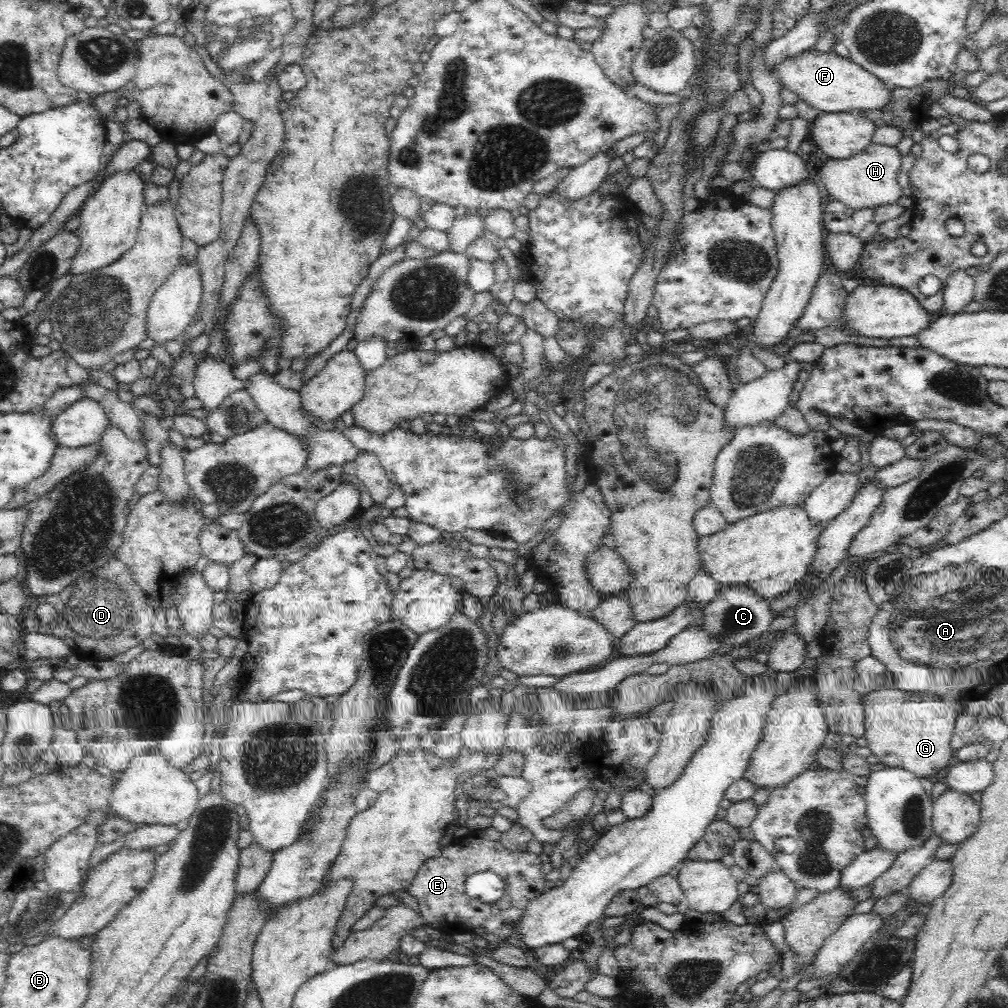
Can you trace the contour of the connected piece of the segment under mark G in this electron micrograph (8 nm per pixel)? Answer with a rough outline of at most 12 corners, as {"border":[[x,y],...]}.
{"border":[[863,696],[863,744],[883,765],[938,778],[954,763],[956,697]]}

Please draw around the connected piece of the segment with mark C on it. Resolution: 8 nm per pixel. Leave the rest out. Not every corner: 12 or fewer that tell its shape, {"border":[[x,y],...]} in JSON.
{"border":[[752,585],[720,588],[702,626],[742,644],[772,623],[770,599]]}

